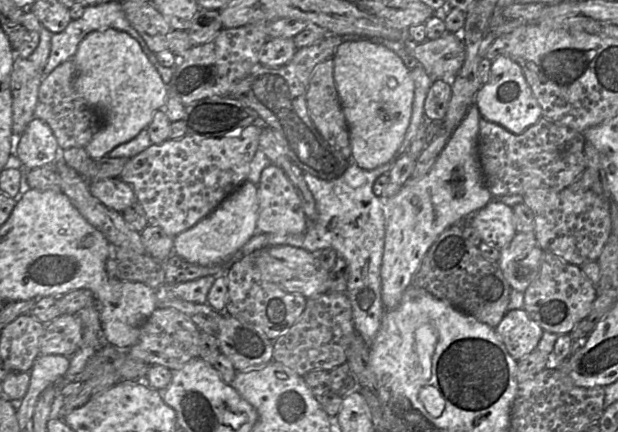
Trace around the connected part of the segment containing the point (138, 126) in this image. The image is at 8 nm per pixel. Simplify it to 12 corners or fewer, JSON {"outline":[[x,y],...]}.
{"outline":[[127,32],[89,33],[76,92],[102,118],[106,157],[147,128],[168,85]]}

